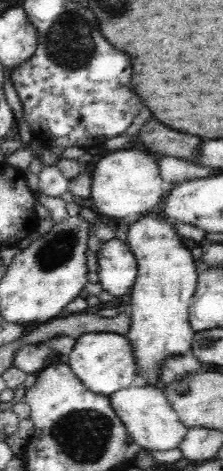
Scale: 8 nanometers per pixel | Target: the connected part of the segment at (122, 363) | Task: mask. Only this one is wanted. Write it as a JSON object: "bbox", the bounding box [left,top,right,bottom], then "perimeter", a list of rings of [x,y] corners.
{"bbox":[69,332,138,396],"perimeter":[[[98,332],[81,335],[76,340],[74,349],[69,355],[69,362],[74,374],[82,381],[89,392],[103,396],[113,396],[128,389],[137,376],[138,366],[132,345],[125,336],[112,332]]]}

